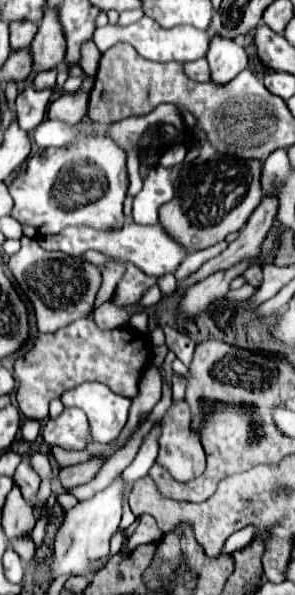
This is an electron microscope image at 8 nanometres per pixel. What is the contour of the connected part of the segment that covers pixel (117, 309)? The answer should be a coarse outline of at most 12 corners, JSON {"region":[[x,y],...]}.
{"region":[[109,299],[95,309],[93,319],[101,329],[127,325],[127,307]]}

